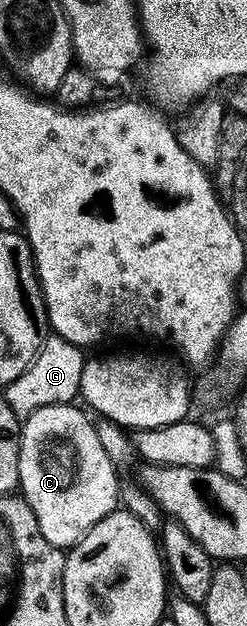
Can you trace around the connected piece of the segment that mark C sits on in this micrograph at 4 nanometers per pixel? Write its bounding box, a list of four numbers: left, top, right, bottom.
[18,403,122,550]

